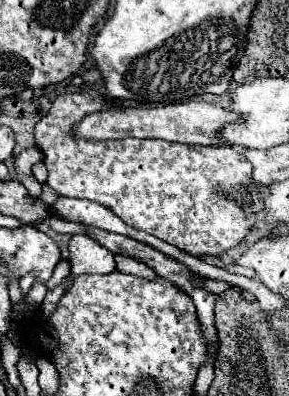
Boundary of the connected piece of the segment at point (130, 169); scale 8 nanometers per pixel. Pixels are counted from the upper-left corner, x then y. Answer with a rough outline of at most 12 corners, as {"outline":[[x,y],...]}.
{"outline":[[59,96],[35,125],[47,184],[193,256],[263,208],[231,146],[73,140],[118,103]]}

